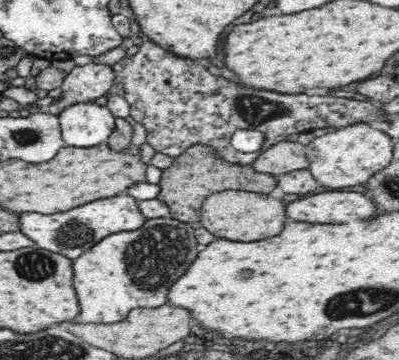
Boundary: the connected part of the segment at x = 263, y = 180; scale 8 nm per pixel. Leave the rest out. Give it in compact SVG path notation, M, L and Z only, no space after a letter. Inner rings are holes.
M197 144L188 147L174 162L162 169L158 198L170 207L170 217L183 223L199 221L203 201L212 193L237 189L237 191L253 191L253 193L271 193L277 185L275 177L271 174L255 171L249 167L237 167L225 161L217 150L211 146Z

